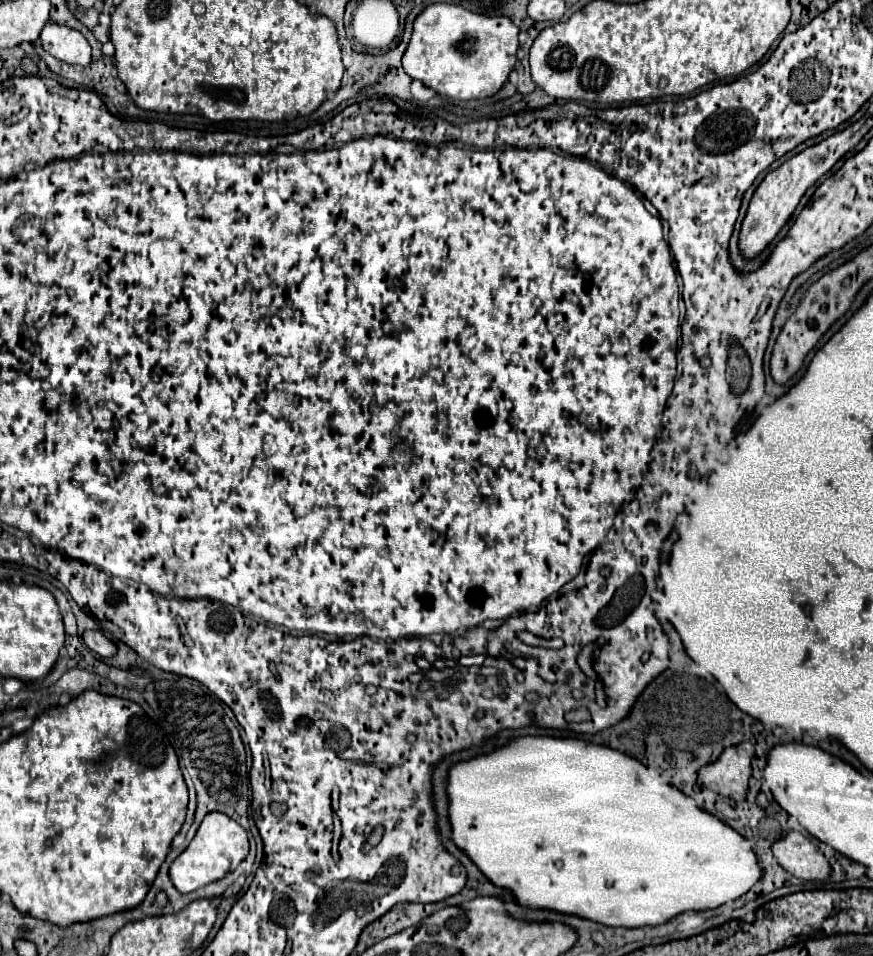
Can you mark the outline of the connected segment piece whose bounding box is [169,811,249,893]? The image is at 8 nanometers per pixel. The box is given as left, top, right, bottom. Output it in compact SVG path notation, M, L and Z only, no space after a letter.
M213 811L205 815L189 847L171 863L169 877L181 893L189 893L225 877L247 857L247 853L249 853L249 839L245 829L237 821L229 819L229 815L221 815L219 811Z

